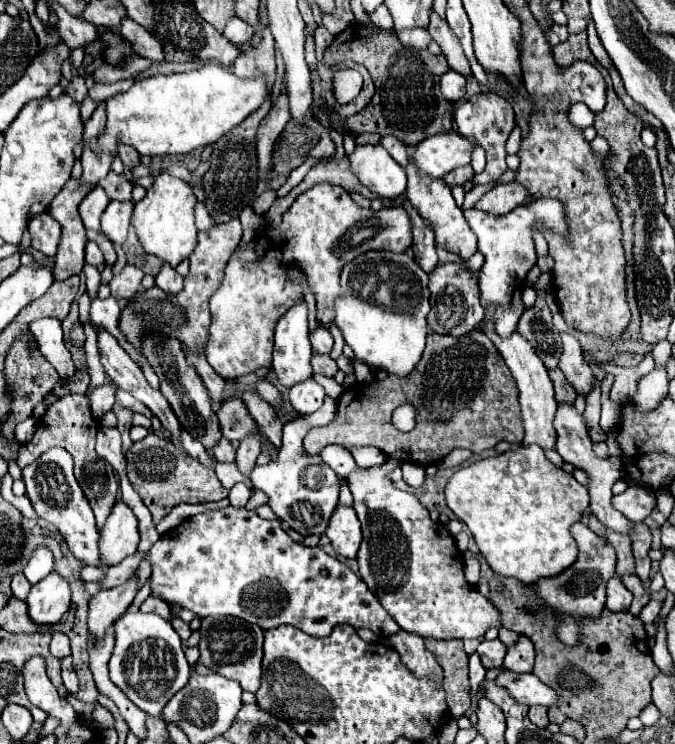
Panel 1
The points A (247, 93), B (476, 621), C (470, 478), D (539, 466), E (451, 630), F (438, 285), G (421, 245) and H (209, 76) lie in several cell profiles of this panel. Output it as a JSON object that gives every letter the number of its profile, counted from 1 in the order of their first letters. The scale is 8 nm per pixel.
{"A":1,"B":2,"C":3,"D":3,"E":2,"F":4,"G":5,"H":1}

